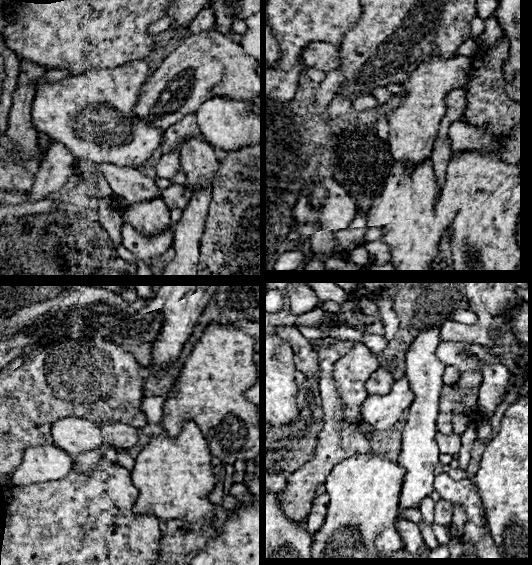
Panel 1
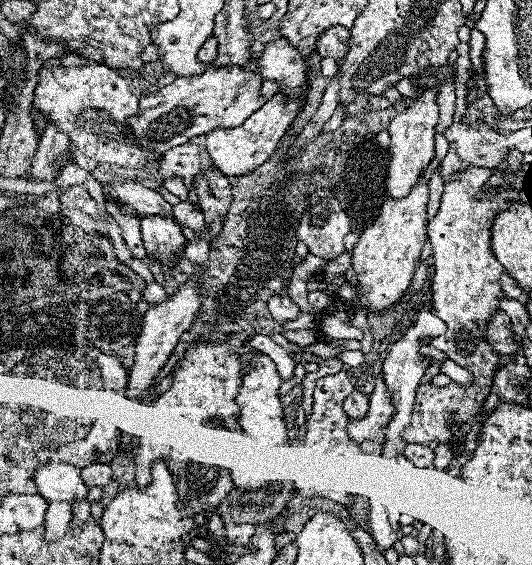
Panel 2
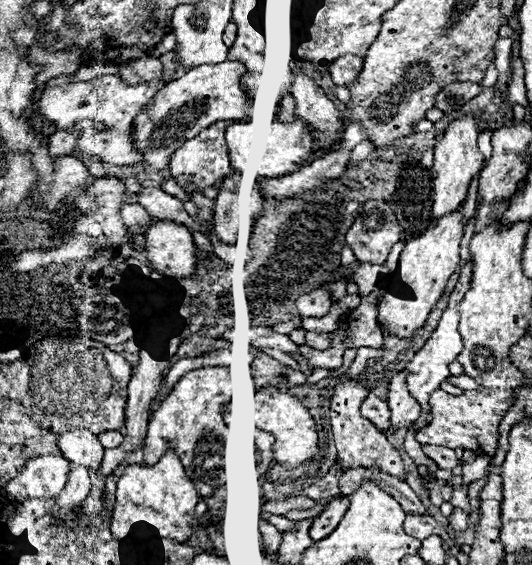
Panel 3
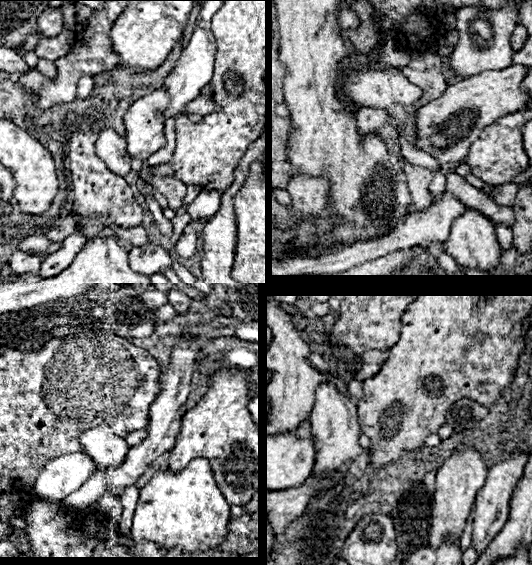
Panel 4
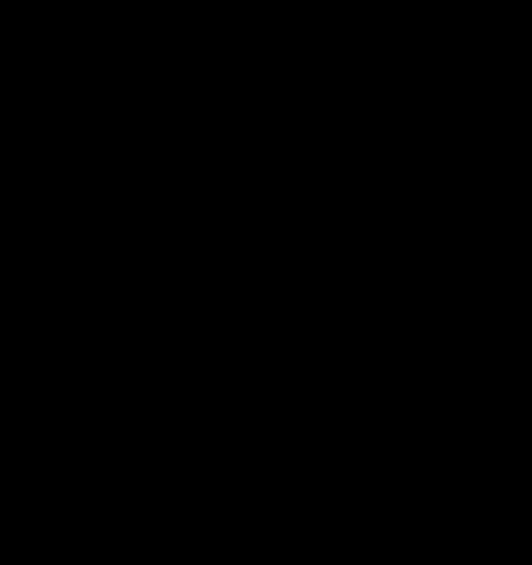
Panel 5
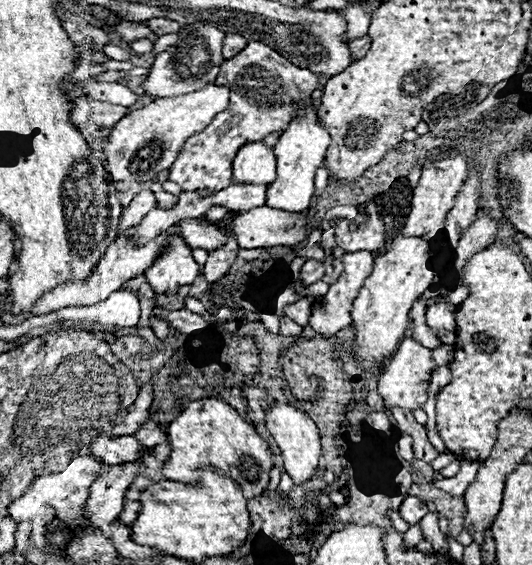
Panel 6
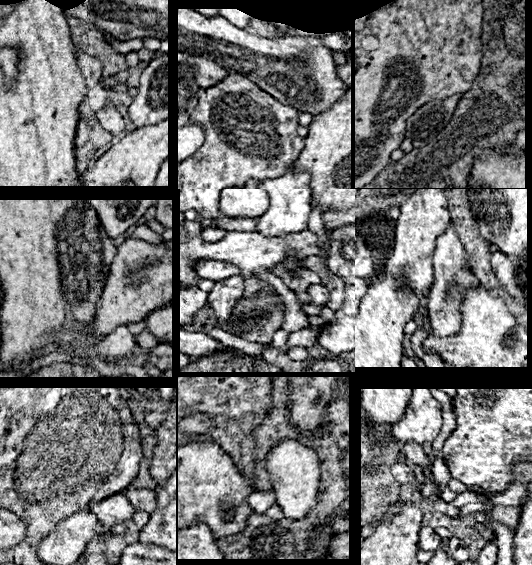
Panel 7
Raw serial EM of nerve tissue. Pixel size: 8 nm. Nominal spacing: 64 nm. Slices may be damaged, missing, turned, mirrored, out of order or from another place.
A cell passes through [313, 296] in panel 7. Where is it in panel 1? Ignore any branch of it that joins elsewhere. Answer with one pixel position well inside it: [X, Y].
[304, 299]

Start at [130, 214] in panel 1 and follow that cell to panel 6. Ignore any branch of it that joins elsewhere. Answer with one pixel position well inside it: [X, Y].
[173, 269]

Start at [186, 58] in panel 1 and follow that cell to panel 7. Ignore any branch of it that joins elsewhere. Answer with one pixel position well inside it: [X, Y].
[120, 179]

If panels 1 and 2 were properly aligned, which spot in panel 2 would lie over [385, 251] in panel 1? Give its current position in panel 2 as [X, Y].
[361, 270]

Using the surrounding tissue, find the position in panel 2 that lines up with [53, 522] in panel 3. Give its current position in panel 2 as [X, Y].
[30, 564]

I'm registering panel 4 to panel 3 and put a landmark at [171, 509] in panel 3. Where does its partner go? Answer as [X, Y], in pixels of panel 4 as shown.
[202, 510]

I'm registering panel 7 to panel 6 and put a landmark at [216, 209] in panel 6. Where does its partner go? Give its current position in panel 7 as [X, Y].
[210, 237]

